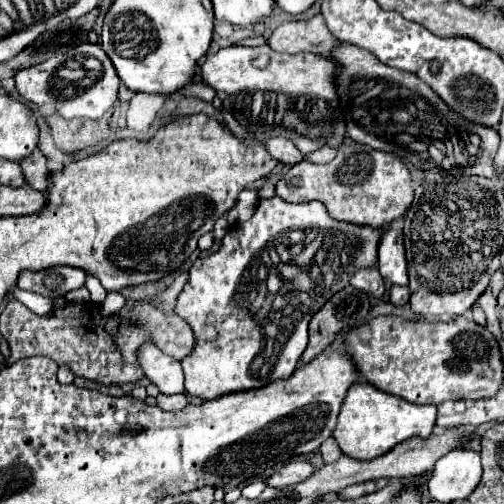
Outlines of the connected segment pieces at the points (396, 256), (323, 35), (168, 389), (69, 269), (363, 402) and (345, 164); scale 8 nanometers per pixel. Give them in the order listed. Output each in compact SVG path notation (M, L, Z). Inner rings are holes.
M388 228L378 246L378 270L384 280L390 280L398 286L408 286L408 270L404 256L402 232Z
M316 14L310 20L286 20L282 22L270 36L268 46L276 52L314 52L320 56L326 56L332 52L332 48L340 46L334 36L326 30L326 24L322 22L322 16Z
M146 340L138 350L138 366L144 376L160 388L162 394L180 394L184 392L184 374L180 360L166 356L158 346Z
M54 266L50 270L38 270L38 272L28 272L18 278L18 288L30 290L40 296L48 298L58 298L68 294L70 290L76 290L84 286L86 282L86 272L78 270L74 266Z
M354 382L342 402L334 438L342 454L356 460L372 460L386 450L392 450L398 442L404 442L412 436L430 436L436 424L436 406L418 406L410 404L398 396L386 394L368 382Z
M346 142L338 148L336 158L328 164L304 160L292 166L290 172L278 182L276 194L294 204L320 200L326 204L328 214L342 222L386 228L392 220L398 220L406 214L414 198L414 186L406 164L394 154L372 150L364 144Z

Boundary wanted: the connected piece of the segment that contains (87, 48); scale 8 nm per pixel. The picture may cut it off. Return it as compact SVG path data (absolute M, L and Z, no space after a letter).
M82 42L70 54L58 54L42 64L30 66L14 76L16 90L24 100L42 104L52 104L62 118L90 118L98 120L106 110L118 100L120 78L114 64L106 56L100 44Z

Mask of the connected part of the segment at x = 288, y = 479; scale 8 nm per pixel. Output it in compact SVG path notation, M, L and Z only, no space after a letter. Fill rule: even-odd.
M290 462L290 464L286 464L284 468L276 470L276 472L266 480L266 486L270 486L270 488L284 488L284 486L290 486L290 484L300 484L300 482L304 482L312 472L314 472L314 468L312 468L310 462Z

